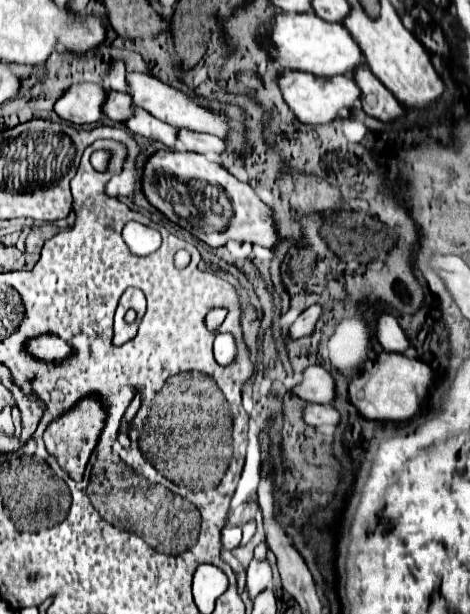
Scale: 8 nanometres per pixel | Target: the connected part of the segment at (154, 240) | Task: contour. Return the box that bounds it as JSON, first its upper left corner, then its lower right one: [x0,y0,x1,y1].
[122,221,162,257]

